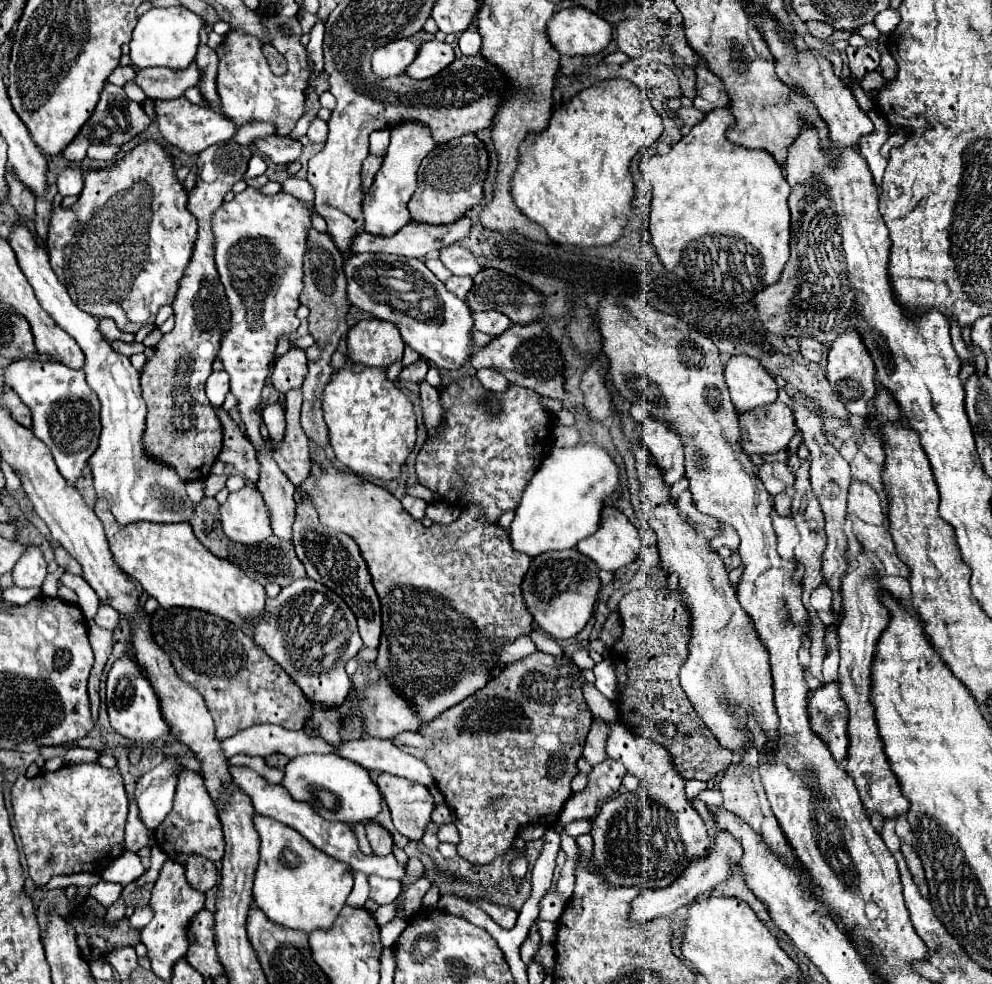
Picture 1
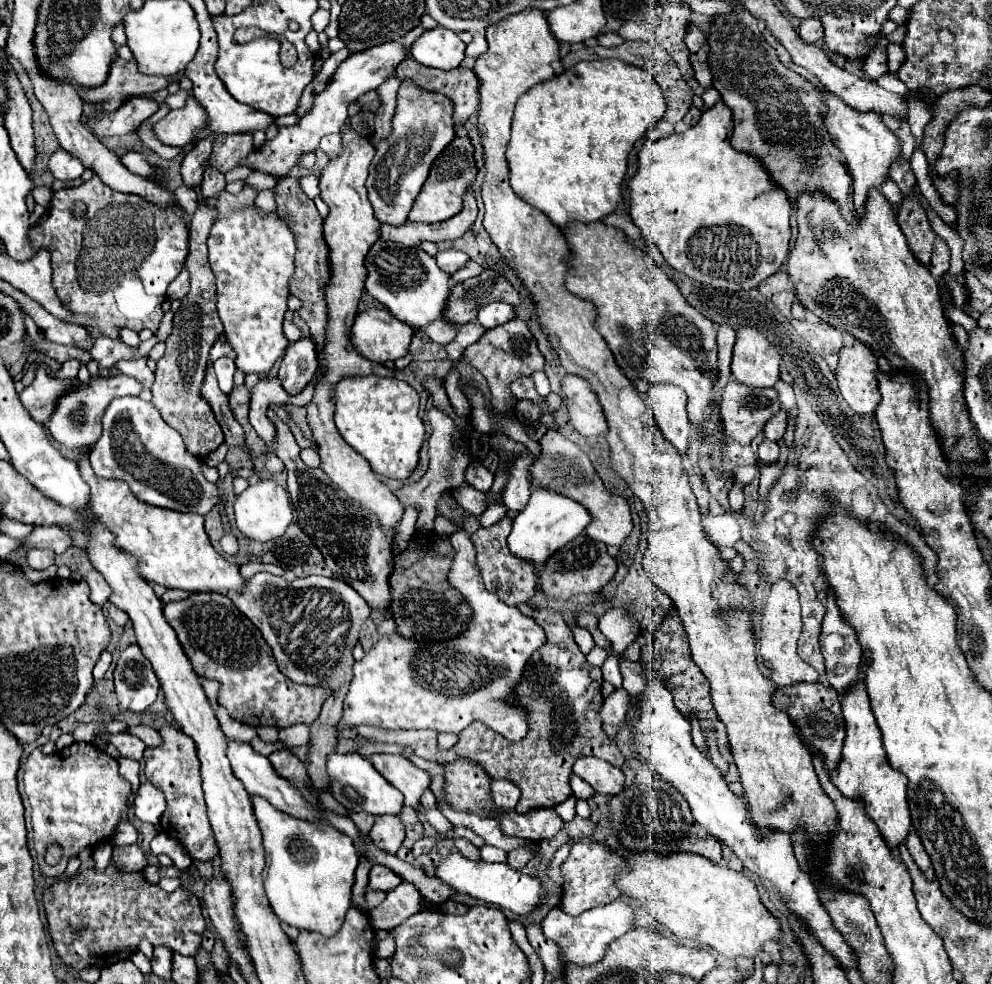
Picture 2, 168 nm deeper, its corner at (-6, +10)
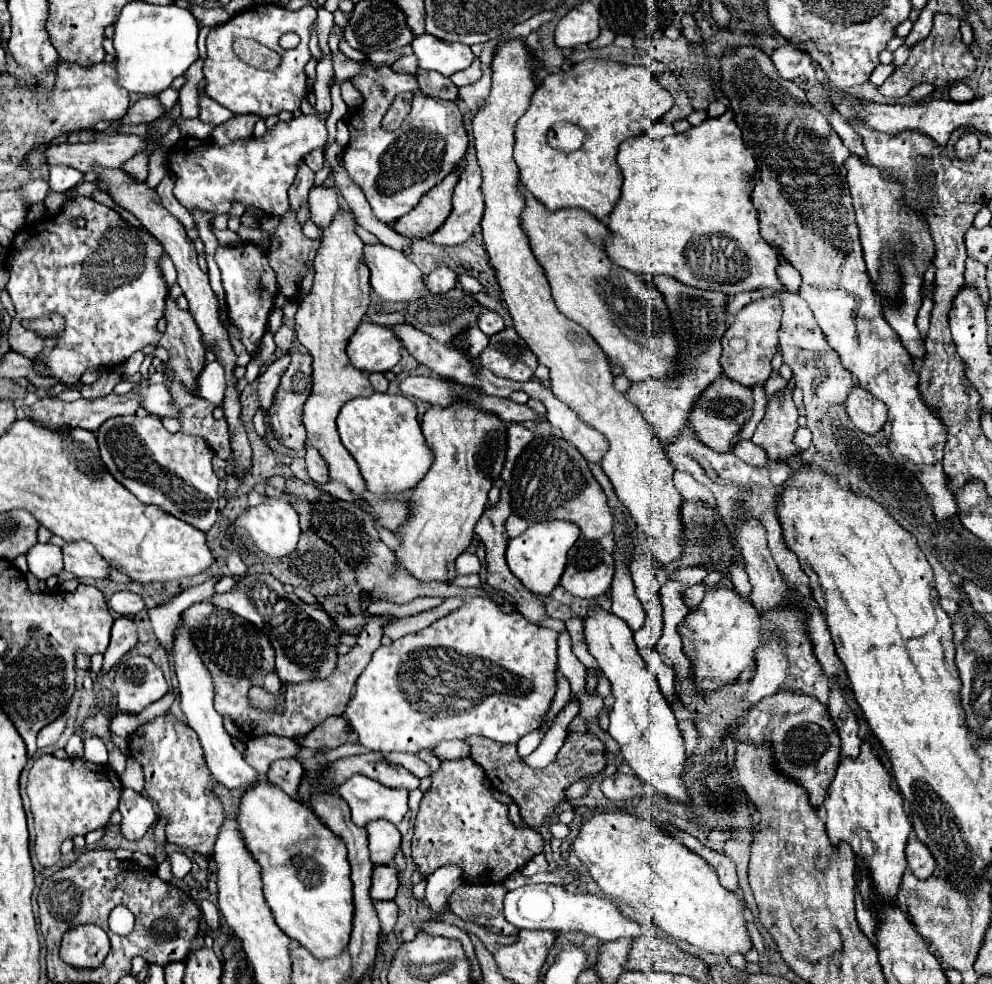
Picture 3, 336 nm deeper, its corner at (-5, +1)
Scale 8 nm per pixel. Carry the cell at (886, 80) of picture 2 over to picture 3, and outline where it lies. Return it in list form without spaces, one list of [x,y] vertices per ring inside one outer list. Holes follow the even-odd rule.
[[[879,64],[879,66],[875,68],[875,72],[871,74],[871,82],[873,82],[875,86],[881,86],[881,84],[887,80],[887,76],[889,76],[889,74],[893,74],[893,70],[895,70],[895,66],[893,66],[893,64],[889,64],[889,66]]]

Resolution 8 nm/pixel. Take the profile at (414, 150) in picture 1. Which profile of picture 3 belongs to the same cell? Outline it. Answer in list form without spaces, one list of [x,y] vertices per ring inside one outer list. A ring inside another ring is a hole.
[[[367,68],[351,82],[355,82],[365,102],[347,124],[351,142],[345,148],[343,164],[353,182],[363,190],[375,218],[393,224],[415,208],[421,196],[439,184],[465,156],[469,138],[463,128],[463,112],[455,102],[423,96],[415,76],[395,74],[389,68]],[[399,92],[413,92],[413,106],[403,124],[389,132],[381,126],[381,120]]]

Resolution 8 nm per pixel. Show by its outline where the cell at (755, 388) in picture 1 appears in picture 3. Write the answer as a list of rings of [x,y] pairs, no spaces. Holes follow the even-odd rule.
[[[759,298],[747,304],[731,322],[729,330],[723,334],[723,354],[721,354],[721,368],[727,378],[753,388],[763,386],[771,376],[771,360],[777,354],[777,330],[781,320],[781,306],[777,298]]]

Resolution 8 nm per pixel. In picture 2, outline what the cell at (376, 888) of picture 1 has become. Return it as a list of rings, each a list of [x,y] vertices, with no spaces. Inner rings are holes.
[[[374,865],[370,869],[370,883],[368,887],[370,889],[378,889],[378,891],[392,891],[394,887],[398,887],[402,883],[402,879],[392,873],[388,867],[384,865]]]

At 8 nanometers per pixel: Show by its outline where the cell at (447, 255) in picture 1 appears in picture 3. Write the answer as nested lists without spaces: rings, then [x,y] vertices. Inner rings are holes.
[[[439,266],[427,276],[427,288],[433,294],[445,294],[447,290],[455,288],[455,284],[457,284],[457,274],[447,266]]]

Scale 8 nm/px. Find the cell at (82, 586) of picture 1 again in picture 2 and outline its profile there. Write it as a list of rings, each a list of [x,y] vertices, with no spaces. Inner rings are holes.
[[[90,571],[90,573],[86,575],[86,581],[88,581],[90,591],[92,591],[92,595],[90,595],[92,601],[98,603],[98,605],[104,605],[104,603],[108,601],[110,593],[112,593],[112,589],[110,589],[108,583],[106,583],[106,579],[104,579],[98,571]]]

